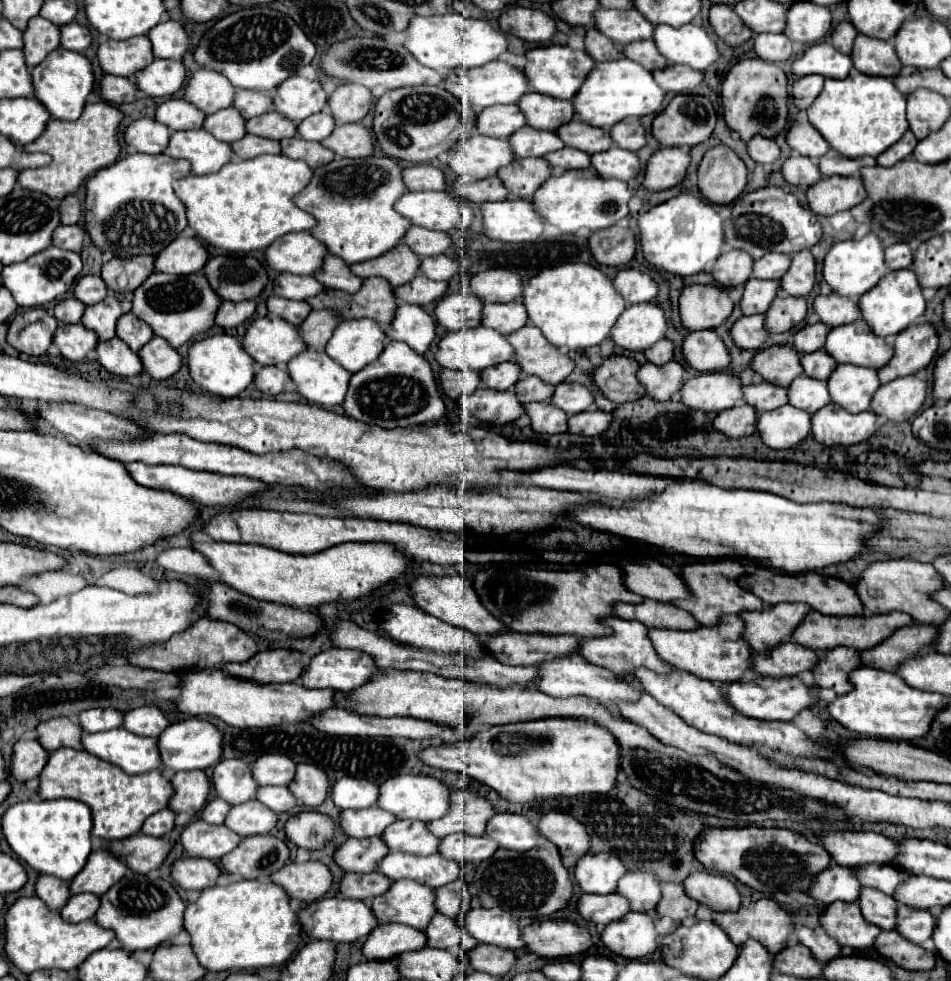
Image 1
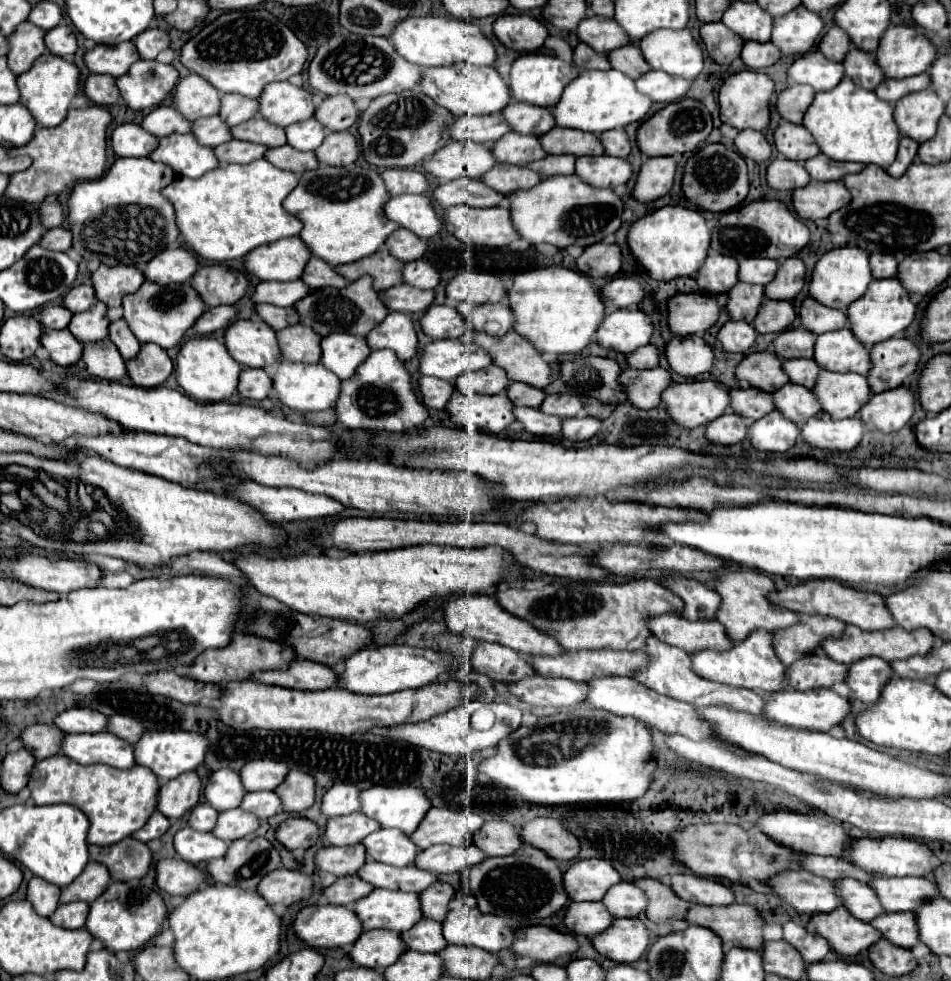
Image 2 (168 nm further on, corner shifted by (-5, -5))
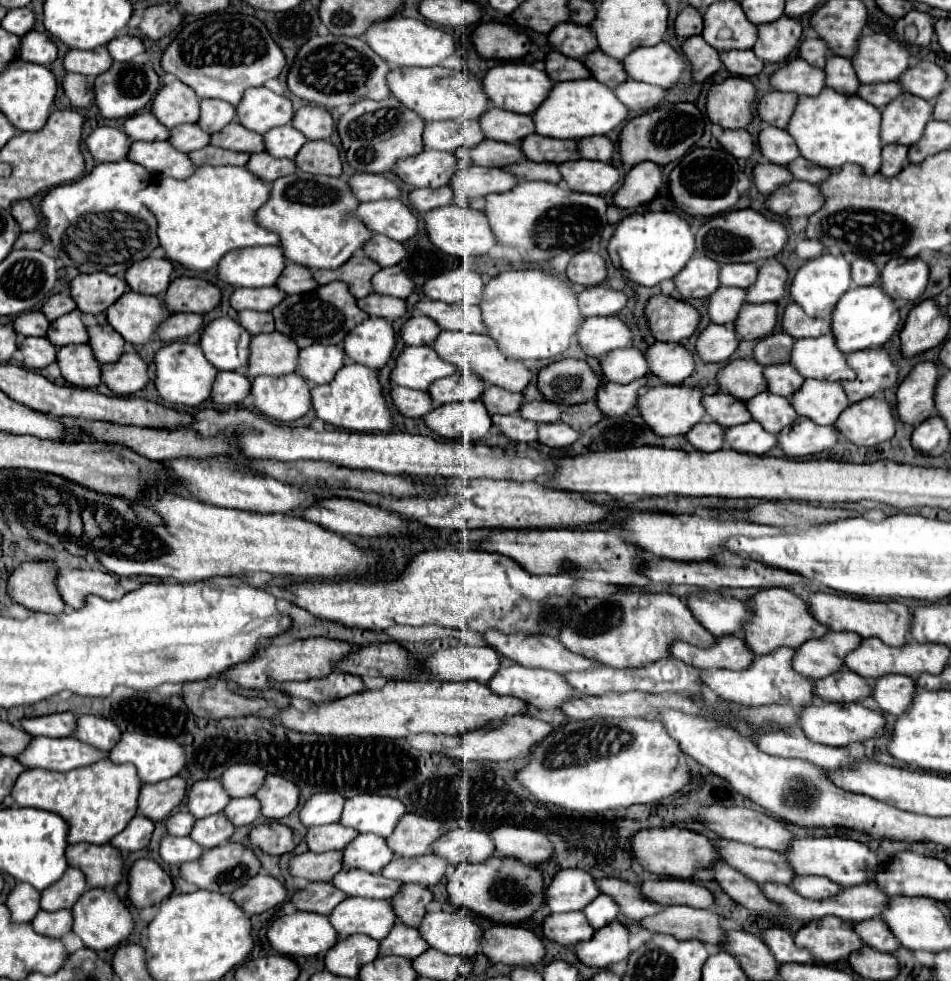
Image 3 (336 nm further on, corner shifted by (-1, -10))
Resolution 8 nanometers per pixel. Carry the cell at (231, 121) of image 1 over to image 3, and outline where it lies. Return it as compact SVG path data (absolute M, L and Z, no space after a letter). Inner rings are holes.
M183 125L183 127L175 127L171 129L171 145L183 153L189 153L189 151L197 151L197 149L203 149L209 145L211 141L211 135L207 131L203 131L201 127L195 125Z

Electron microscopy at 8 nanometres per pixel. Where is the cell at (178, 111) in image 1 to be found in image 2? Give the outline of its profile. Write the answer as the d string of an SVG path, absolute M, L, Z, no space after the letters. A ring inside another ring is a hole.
M159 106L159 108L151 110L143 118L141 128L147 130L149 134L157 136L157 138L163 138L163 136L169 136L173 132L187 134L191 130L191 122L187 118L183 118L175 108L171 108L171 106Z

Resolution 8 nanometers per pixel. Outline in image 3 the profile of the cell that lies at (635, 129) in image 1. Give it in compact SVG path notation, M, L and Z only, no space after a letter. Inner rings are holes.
M595 137L595 139L581 139L579 141L579 153L583 159L597 159L597 161L611 161L615 147L607 137Z

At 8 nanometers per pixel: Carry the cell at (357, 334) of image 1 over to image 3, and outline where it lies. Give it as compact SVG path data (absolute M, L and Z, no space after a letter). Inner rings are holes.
M313 343L299 351L299 375L307 377L313 385L331 383L343 365L345 349L341 345Z

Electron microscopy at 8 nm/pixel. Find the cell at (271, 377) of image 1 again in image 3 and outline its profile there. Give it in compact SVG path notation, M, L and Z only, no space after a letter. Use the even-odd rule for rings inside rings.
M219 371L211 399L223 405L239 405L251 393L251 377L239 371Z

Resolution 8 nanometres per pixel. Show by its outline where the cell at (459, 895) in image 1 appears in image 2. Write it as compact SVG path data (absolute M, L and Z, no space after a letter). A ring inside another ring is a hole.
M435 882L435 886L429 886L419 894L421 910L425 918L441 922L447 914L447 904L453 898L453 888L447 882Z

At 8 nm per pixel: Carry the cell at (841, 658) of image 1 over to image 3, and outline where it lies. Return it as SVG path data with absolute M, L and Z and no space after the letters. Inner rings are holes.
M883 675L871 681L875 703L889 715L901 715L911 703L911 691L915 691L915 683L907 675Z

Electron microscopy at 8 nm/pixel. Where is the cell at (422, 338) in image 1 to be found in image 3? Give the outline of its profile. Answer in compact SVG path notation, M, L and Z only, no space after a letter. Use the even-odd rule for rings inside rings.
M369 317L347 335L343 349L351 361L381 369L391 359L395 343L393 325L383 317Z

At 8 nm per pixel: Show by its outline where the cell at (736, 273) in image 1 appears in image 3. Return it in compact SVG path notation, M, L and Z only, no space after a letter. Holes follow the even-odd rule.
M695 257L687 267L675 277L675 285L683 299L707 299L719 289L719 269L721 265L713 259Z

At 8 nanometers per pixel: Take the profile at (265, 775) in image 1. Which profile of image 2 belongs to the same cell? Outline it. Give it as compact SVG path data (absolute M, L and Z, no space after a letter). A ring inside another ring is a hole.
M255 760L247 762L243 770L239 770L241 782L245 790L275 790L287 776L289 768L283 762L277 760Z

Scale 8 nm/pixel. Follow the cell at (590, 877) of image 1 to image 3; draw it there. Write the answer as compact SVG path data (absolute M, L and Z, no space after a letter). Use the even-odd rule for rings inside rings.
M563 869L547 887L547 907L553 913L581 911L599 893L597 881L585 869Z

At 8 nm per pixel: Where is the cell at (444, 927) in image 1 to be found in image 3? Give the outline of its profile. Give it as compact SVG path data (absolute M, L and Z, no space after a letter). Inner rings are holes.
M397 923L387 939L381 941L381 953L379 955L401 955L409 959L417 959L421 953L429 949L427 941L419 935L415 927L407 927L403 923Z

